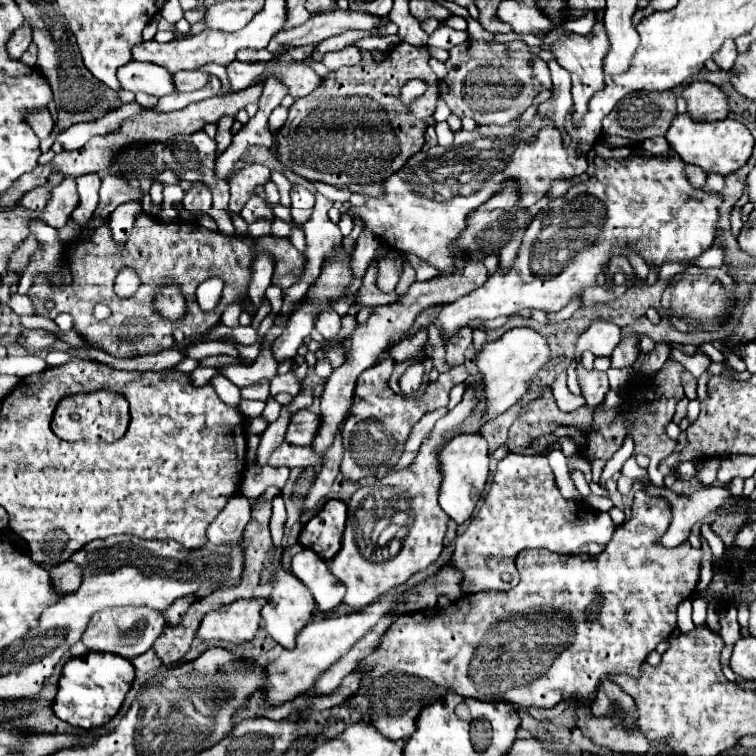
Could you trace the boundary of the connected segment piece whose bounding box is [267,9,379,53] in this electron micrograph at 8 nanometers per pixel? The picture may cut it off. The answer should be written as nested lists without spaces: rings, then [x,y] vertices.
[[[335,9],[329,13],[319,13],[291,31],[277,33],[269,42],[267,49],[271,53],[275,53],[275,50],[283,46],[292,48],[317,45],[319,41],[329,39],[329,37],[339,35],[349,29],[373,29],[377,25],[377,21],[379,21],[377,17],[369,17],[367,13],[357,13],[351,9],[347,9],[347,11]]]

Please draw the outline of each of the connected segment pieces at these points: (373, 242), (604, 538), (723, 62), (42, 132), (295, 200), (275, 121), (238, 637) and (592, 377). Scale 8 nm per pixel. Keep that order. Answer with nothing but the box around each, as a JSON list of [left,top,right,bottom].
[[353,229,379,277],[447,453,615,595],[713,41,737,69],[31,111,53,139],[291,185,315,209],[269,105,287,133],[197,597,265,641],[577,363,609,405]]

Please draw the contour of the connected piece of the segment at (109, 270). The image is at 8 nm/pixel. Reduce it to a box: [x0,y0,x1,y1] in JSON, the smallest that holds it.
[29,213,305,357]

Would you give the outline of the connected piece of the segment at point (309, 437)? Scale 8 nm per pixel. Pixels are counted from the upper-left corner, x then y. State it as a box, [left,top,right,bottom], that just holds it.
[285,409,319,445]

